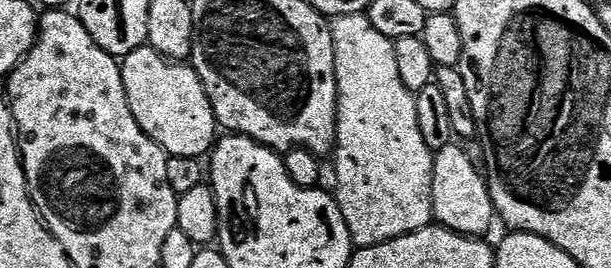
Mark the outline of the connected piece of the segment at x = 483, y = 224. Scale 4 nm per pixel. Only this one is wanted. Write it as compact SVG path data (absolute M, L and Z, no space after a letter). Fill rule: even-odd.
M450 142L434 156L434 181L432 183L432 205L434 219L441 226L461 235L485 236L486 230L496 223L494 202L490 196L487 176L470 160L470 155L457 142Z

